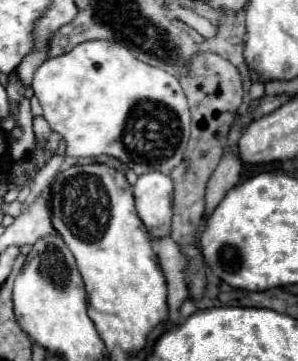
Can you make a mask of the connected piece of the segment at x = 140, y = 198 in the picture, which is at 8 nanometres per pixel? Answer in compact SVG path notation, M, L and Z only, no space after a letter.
M149 171L139 175L133 185L135 207L151 237L165 237L171 233L171 205L173 205L173 181L161 171Z

